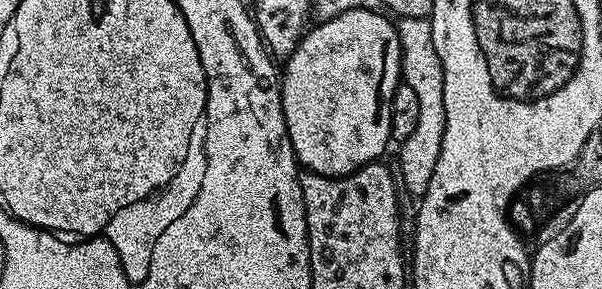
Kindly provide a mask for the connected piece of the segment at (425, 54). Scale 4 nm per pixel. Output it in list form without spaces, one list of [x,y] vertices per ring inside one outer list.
[[[404,17],[397,22],[397,27],[402,48],[402,81],[412,87],[412,91],[416,91],[416,99],[420,99],[420,123],[416,123],[416,131],[412,131],[412,135],[408,135],[408,139],[401,142],[402,154],[398,157],[397,172],[404,189],[406,184],[407,191],[414,199],[420,199],[428,191],[430,180],[436,171],[446,130],[444,75],[442,64],[436,55],[436,47],[432,43],[429,20],[425,17]]]

